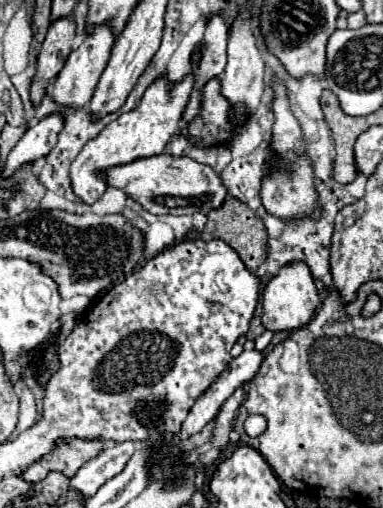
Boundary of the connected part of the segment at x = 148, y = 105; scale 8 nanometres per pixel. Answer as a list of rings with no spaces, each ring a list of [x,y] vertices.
[[[193,72],[185,74],[179,82],[169,82],[167,76],[157,78],[141,96],[137,108],[131,112],[121,114],[117,120],[109,122],[93,140],[89,140],[79,156],[71,164],[71,184],[73,192],[87,204],[97,202],[107,184],[103,178],[95,174],[95,170],[103,170],[103,166],[117,166],[119,162],[131,162],[131,158],[145,158],[147,154],[161,154],[165,150],[165,144],[169,138],[173,138],[179,132],[181,118],[185,112],[185,106],[189,102],[189,94],[193,90],[195,76]]]

